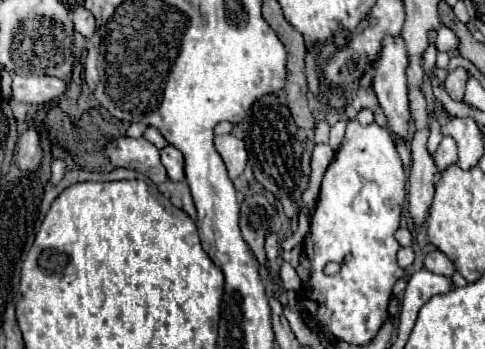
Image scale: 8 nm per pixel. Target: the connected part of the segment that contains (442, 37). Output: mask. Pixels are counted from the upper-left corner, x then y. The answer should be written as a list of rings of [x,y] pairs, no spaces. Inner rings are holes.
[[[441,26],[441,28],[437,30],[435,48],[437,48],[437,52],[455,50],[455,34],[451,34],[451,30],[447,30],[447,26]]]

